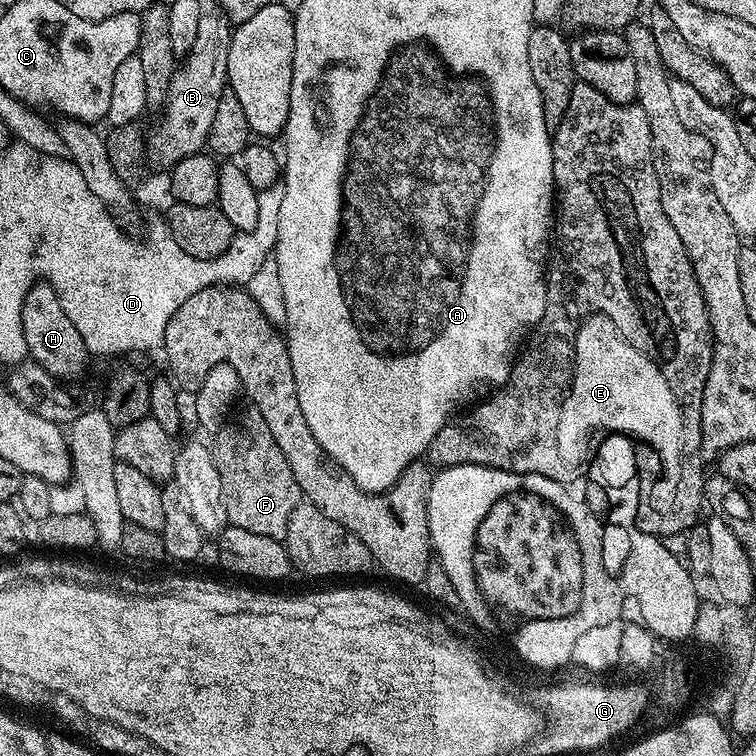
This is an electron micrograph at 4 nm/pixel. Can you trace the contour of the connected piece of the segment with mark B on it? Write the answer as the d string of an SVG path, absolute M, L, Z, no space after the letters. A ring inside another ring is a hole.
M205 11L198 25L194 46L172 73L168 86L168 99L164 101L164 121L146 136L148 160L164 170L171 169L182 158L201 151L208 143L210 122L218 110L218 98L226 91L228 82L228 51L234 28L227 15L219 11Z

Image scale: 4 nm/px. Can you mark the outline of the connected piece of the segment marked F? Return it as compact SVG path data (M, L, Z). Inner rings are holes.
M249 407L240 417L229 419L215 433L214 455L216 469L222 478L222 498L228 515L228 524L233 528L250 530L250 534L262 534L266 538L283 541L290 514L302 502L302 493L286 462L286 454L278 450L266 418L257 408Z

